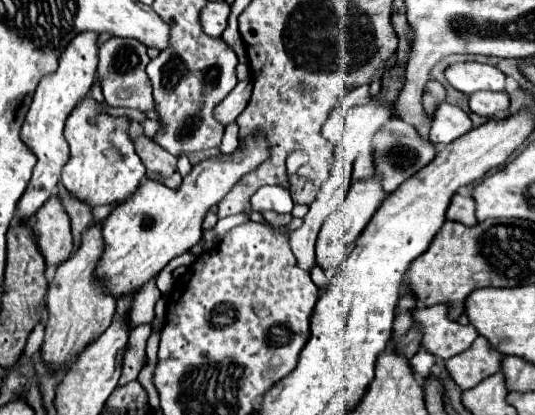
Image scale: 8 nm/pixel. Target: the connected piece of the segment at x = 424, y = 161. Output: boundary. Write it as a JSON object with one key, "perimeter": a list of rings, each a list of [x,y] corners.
{"perimeter":[[[389,119],[373,137],[375,169],[383,173],[383,185],[387,193],[393,193],[403,181],[421,171],[421,167],[429,165],[433,161],[433,155],[437,155],[435,145],[427,139],[421,139],[419,133],[401,119]]]}

